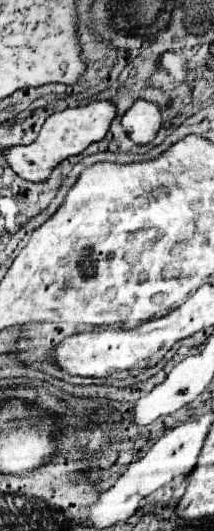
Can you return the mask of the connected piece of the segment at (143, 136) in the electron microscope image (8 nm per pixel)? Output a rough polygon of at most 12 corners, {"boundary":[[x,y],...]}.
{"boundary":[[142,99],[122,117],[136,145],[152,143],[162,127],[158,105]]}

